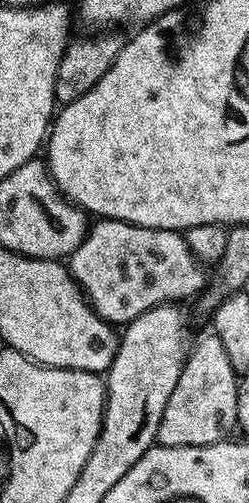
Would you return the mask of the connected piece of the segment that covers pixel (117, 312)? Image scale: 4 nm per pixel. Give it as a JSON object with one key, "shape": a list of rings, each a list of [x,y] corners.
{"shape":[[[99,218],[98,223],[89,228],[80,245],[68,257],[70,275],[78,283],[83,295],[90,301],[95,313],[105,323],[125,325],[132,322],[140,313],[159,307],[162,303],[181,304],[181,299],[193,300],[208,286],[208,271],[202,260],[188,249],[185,234],[168,229],[148,229],[140,225],[125,223],[119,219]]]}

